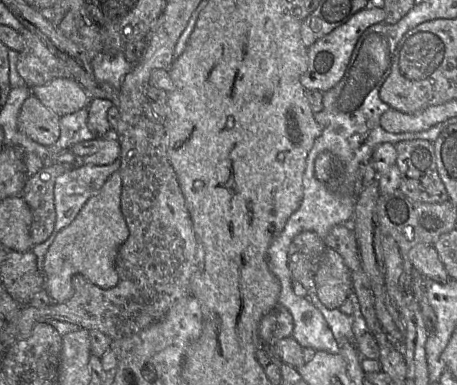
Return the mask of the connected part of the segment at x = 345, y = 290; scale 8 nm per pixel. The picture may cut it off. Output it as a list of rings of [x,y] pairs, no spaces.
[[[326,247],[315,273],[314,293],[329,309],[339,308],[352,292],[351,271],[341,255]]]

